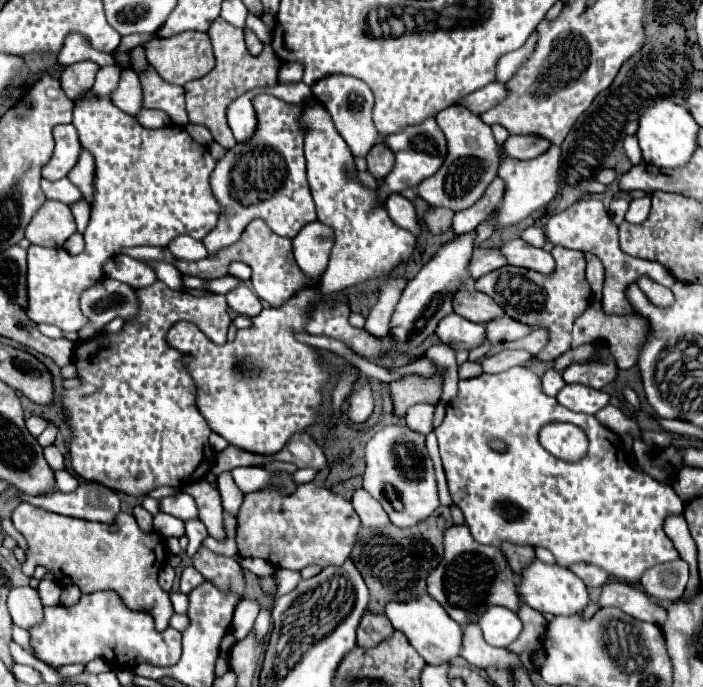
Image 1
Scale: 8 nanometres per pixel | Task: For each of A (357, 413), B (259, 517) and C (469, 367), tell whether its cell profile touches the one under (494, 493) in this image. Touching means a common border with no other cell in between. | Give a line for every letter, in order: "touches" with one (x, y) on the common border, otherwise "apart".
A: apart
B: apart
C: touches (471, 377)

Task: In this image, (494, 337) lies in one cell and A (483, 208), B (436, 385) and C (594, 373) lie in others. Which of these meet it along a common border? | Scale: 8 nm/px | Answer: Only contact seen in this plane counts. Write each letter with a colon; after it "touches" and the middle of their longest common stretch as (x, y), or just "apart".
A: apart
B: apart
C: apart

